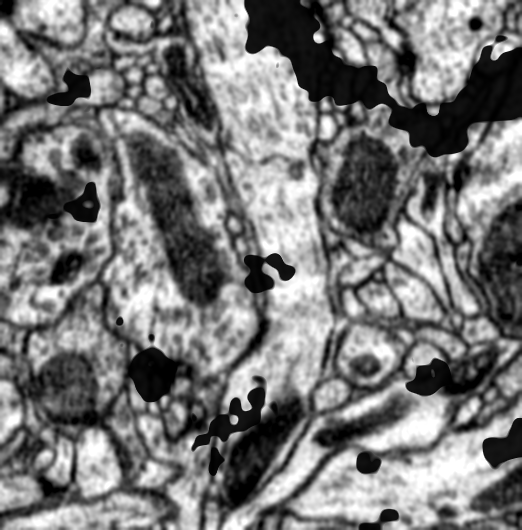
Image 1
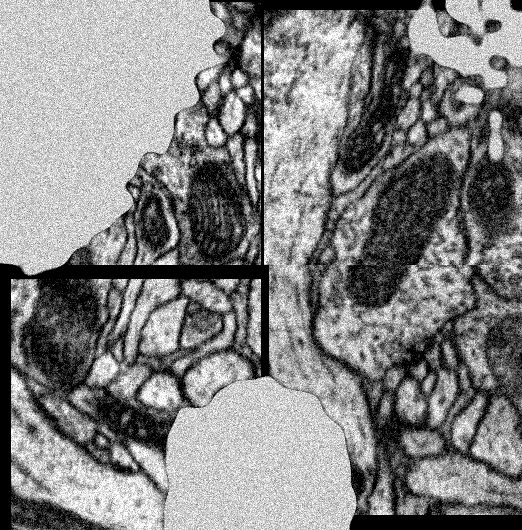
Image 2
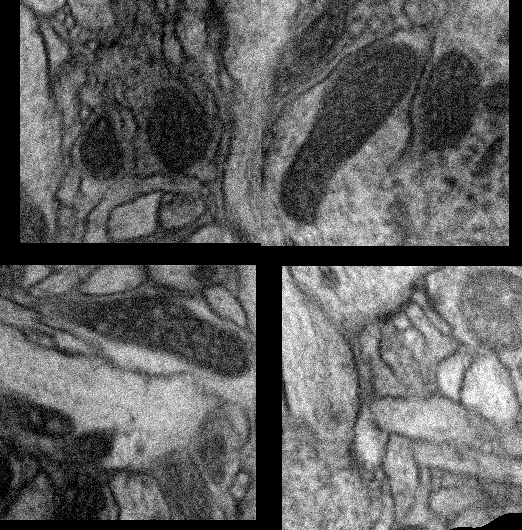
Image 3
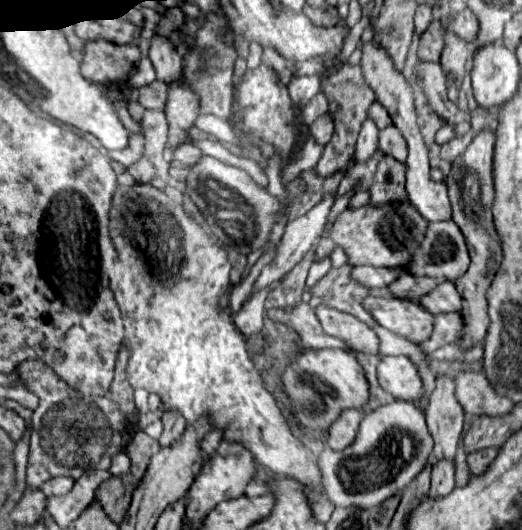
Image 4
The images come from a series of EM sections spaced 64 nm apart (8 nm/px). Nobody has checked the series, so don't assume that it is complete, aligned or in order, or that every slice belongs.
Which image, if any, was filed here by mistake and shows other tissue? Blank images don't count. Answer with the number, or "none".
none

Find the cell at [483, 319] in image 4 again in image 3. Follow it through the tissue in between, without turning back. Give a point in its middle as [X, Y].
[67, 73]

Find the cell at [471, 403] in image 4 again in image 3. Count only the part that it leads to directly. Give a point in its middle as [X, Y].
[61, 283]

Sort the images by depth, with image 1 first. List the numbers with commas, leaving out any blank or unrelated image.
1, 2, 3, 4

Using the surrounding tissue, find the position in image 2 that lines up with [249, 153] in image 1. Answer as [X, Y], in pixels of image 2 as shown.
[314, 183]

